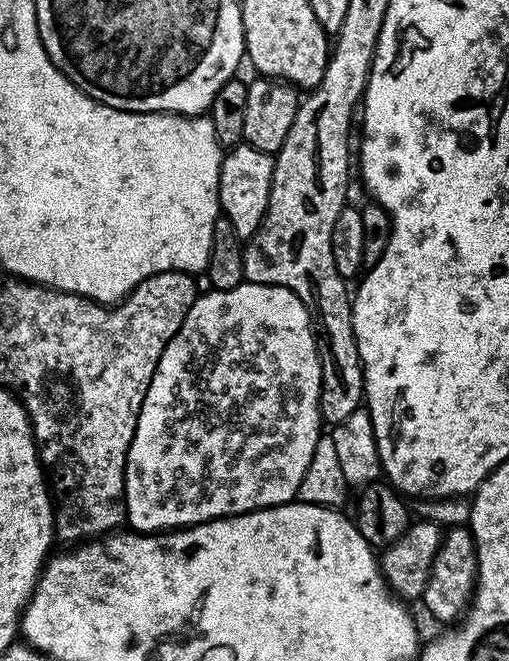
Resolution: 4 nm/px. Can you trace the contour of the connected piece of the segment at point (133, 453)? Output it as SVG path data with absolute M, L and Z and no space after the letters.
M247 282L234 286L230 290L208 290L208 293L197 295L195 302L190 306L178 334L162 350L162 358L154 370L154 378L146 390L146 398L142 402L142 410L138 414L138 426L134 430L134 438L130 442L130 450L126 454L126 466L124 467L124 501L126 502L127 523L133 532L167 532L178 528L189 528L195 524L201 524L207 520L217 520L223 516L237 516L243 512L253 512L259 508L273 508L279 504L290 504L297 499L302 478L306 474L306 466L310 466L310 458L314 458L314 446L318 446L322 435L322 421L320 419L320 349L316 342L316 334L312 326L312 315L308 313L308 307L293 294L289 288L283 288L277 284L249 284Z

